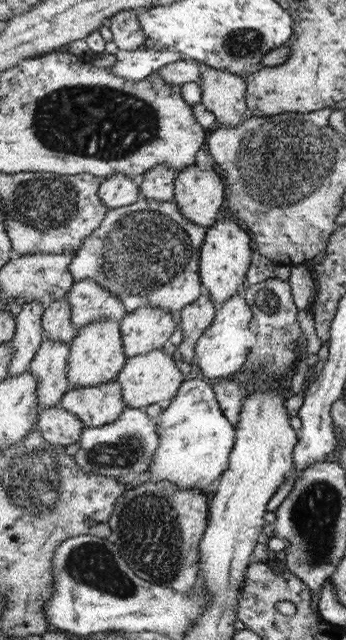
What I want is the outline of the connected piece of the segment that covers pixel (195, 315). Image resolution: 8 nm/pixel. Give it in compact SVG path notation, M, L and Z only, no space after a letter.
M204 289L203 295L196 300L196 303L187 304L179 312L181 321L180 328L183 332L183 341L177 347L177 355L182 362L189 366L195 356L195 346L197 341L202 338L204 331L209 327L208 324L215 320L214 302L209 292Z

